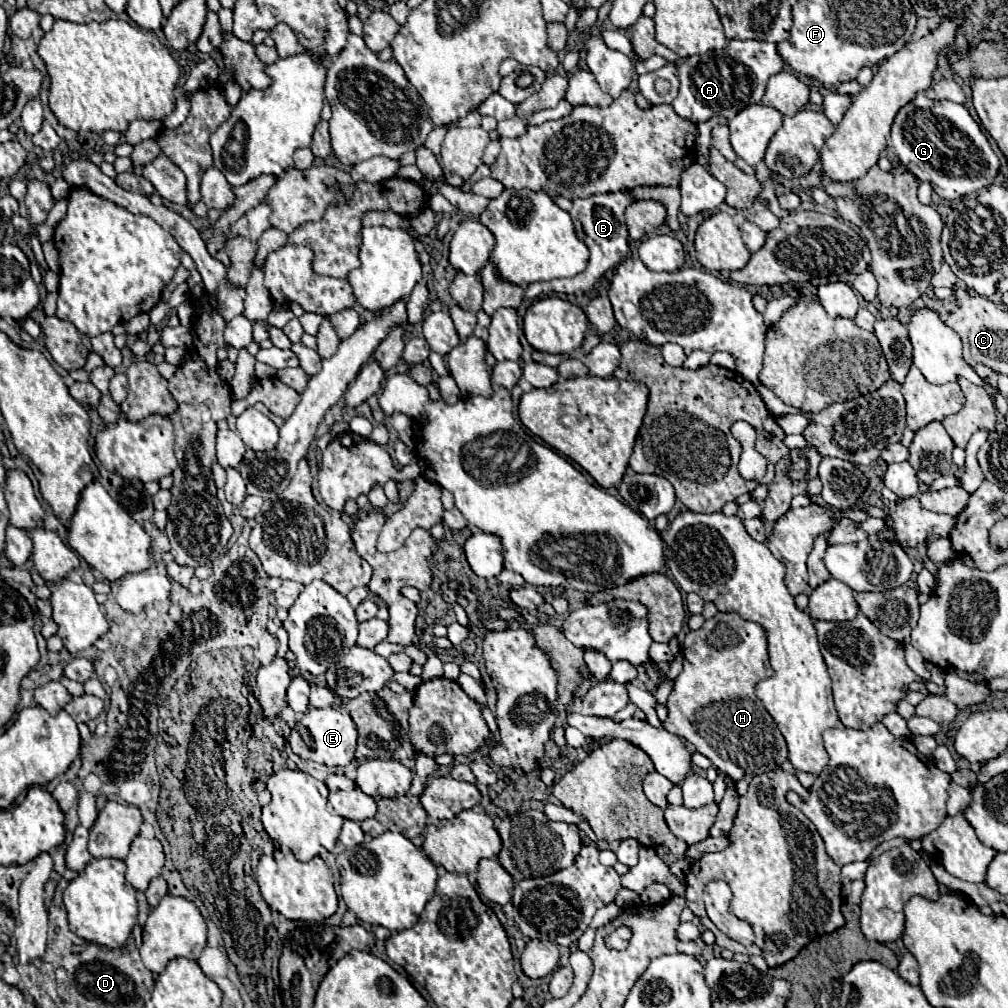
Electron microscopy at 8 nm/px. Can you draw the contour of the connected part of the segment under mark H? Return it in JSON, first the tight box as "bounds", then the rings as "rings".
{"bounds":[663,613,787,781],"rings":[[[717,613],[713,619],[707,619],[701,629],[687,633],[681,653],[685,657],[685,663],[669,695],[669,717],[663,727],[669,733],[679,735],[687,743],[691,743],[695,751],[705,755],[719,771],[729,775],[733,781],[739,781],[737,769],[743,769],[745,777],[751,777],[781,767],[781,763],[787,759],[785,739],[777,729],[773,717],[755,697],[755,685],[773,675],[771,663],[767,659],[767,637],[763,633],[763,627],[741,619],[737,613]]]}

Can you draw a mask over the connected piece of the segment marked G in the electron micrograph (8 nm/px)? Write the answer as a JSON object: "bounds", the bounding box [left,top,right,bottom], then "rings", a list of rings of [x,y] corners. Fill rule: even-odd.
{"bounds":[891,93,999,199],"rings":[[[917,93],[913,101],[909,101],[903,109],[899,109],[893,127],[891,127],[891,147],[899,161],[911,169],[921,181],[931,183],[933,191],[943,199],[959,199],[963,195],[971,195],[983,187],[989,187],[999,171],[999,159],[993,153],[989,139],[973,121],[969,111],[953,101],[935,101],[929,99],[925,93]]]}

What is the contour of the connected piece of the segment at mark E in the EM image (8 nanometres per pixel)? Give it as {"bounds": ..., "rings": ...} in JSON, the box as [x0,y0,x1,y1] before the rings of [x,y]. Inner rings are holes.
{"bounds":[289,707,357,767],"rings":[[[311,707],[297,723],[297,727],[291,731],[289,743],[293,753],[299,755],[301,759],[311,759],[327,767],[341,767],[341,765],[349,765],[355,759],[357,727],[351,715],[345,711],[337,711],[333,707],[325,707],[325,709]]]}

